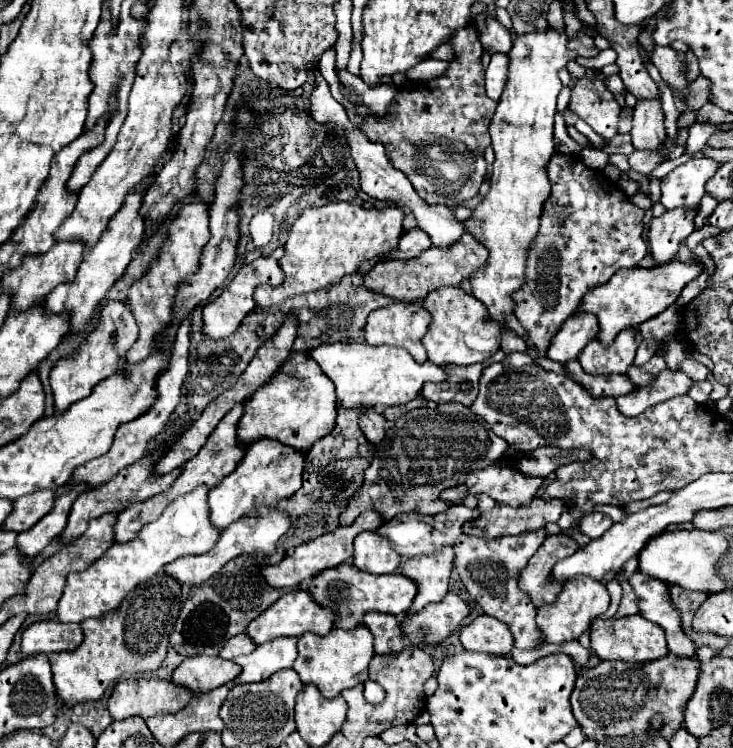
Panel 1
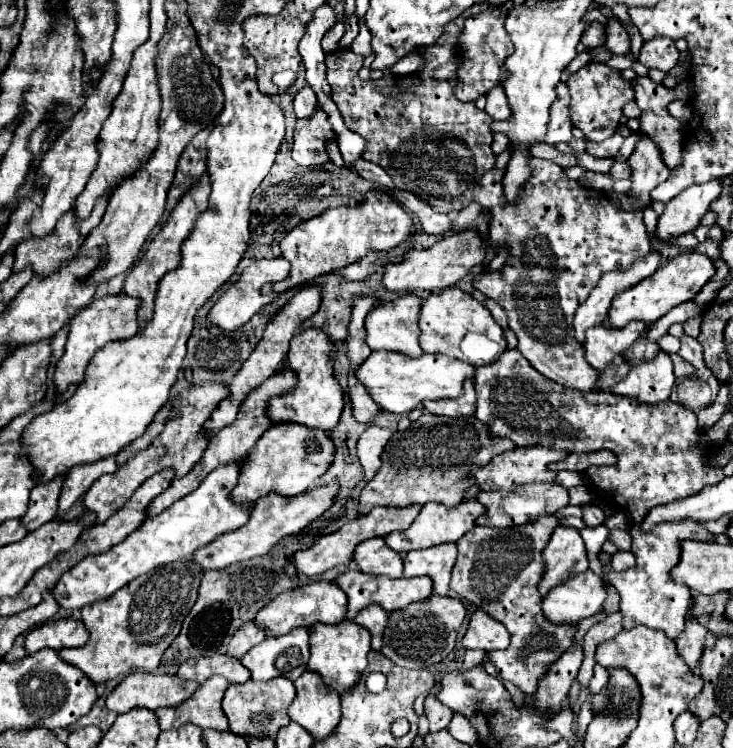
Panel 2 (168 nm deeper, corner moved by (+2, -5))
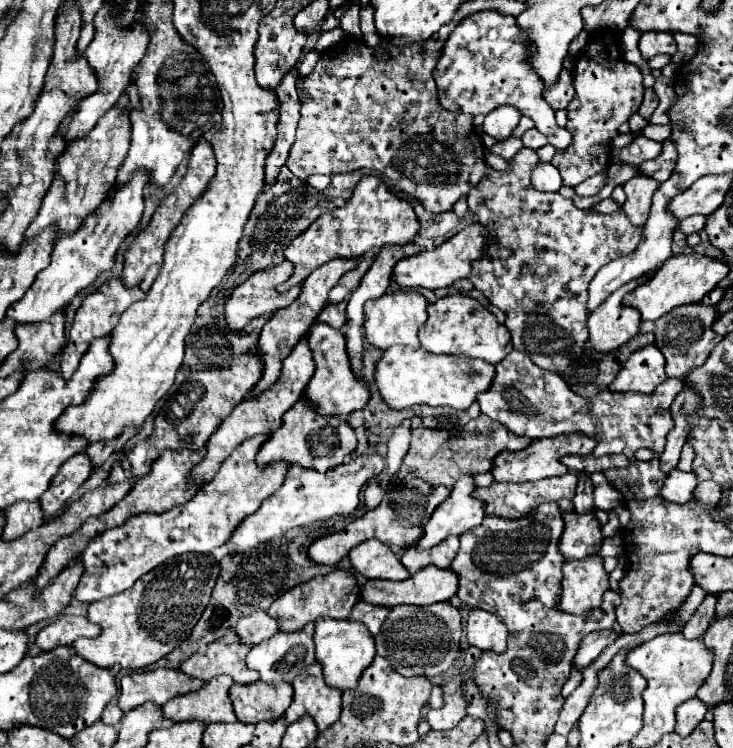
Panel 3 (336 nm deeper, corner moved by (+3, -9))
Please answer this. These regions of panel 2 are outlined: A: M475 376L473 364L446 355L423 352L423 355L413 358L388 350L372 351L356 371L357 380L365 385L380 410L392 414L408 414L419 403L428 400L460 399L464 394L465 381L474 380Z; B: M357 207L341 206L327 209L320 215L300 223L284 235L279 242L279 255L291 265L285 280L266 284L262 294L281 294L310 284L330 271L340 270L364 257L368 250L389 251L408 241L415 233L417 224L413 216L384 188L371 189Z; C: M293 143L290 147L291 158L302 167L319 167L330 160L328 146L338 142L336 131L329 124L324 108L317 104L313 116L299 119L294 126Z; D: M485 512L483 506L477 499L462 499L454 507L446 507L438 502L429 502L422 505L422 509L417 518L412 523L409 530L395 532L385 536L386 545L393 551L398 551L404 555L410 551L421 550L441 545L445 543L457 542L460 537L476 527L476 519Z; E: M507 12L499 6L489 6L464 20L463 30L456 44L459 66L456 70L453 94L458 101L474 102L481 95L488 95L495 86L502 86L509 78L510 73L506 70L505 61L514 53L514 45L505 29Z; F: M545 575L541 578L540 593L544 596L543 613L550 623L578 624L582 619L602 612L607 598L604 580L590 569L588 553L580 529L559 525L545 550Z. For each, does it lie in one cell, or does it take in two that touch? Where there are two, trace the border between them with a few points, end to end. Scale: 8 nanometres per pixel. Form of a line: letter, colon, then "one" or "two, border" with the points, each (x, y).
A: one
B: one
C: one
D: one
E: one
F: two, border (589, 568), (572, 573), (543, 595)

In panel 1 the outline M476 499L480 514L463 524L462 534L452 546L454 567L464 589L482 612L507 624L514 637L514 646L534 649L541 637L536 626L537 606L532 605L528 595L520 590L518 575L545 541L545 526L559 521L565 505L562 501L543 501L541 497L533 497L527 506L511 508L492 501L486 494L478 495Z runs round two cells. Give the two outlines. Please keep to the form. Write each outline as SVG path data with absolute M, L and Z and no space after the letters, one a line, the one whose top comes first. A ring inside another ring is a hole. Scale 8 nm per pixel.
M486 494L478 495L478 508L480 514L475 519L463 524L462 533L468 537L479 538L484 541L494 541L504 537L514 537L523 533L534 533L537 530L545 529L549 522L558 522L565 509L564 503L558 500L543 501L541 497L533 497L530 504L522 508L511 508L500 502L492 501Z
M545 529L534 533L523 533L514 537L484 541L461 534L454 546L454 567L464 589L474 603L481 607L487 616L507 624L514 637L514 646L521 649L536 648L540 643L541 633L536 626L537 606L532 605L528 595L522 593L518 585L518 575L527 566L546 538Z

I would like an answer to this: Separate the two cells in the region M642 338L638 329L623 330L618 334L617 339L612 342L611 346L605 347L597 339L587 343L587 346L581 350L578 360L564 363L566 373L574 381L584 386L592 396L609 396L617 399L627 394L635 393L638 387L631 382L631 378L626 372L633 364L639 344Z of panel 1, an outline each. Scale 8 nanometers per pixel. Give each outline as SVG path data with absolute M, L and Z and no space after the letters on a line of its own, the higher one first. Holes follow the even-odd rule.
M637 328L623 330L608 347L593 339L578 355L580 369L590 377L626 374L633 364L641 341Z
M578 360L564 363L566 373L574 381L584 386L592 396L609 396L617 399L627 394L635 393L638 387L631 382L627 374L610 374L608 377L590 377L580 369Z

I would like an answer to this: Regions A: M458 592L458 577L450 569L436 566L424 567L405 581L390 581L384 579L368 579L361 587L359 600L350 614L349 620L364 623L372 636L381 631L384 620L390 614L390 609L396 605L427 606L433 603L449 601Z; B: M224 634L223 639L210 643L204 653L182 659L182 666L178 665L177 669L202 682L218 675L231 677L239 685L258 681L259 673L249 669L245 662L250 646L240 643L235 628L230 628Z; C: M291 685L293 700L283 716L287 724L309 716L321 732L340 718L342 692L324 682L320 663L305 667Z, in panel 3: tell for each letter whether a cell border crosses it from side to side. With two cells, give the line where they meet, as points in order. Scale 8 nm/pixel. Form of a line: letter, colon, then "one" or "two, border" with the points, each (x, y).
A: two, border (358, 600), (386, 606), (389, 609)
B: one
C: one

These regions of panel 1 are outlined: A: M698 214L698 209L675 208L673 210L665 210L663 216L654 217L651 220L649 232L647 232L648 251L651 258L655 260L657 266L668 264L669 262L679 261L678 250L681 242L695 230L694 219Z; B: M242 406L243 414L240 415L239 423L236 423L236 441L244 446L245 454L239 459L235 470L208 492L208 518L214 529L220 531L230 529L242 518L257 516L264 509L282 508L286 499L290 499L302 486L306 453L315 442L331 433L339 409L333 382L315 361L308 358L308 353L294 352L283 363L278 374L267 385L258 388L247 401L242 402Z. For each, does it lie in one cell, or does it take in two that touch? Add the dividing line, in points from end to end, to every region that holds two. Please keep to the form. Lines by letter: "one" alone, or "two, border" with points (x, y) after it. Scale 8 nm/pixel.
A: one
B: two, border (245, 448), (257, 440), (269, 439), (287, 445), (298, 452), (305, 453)

